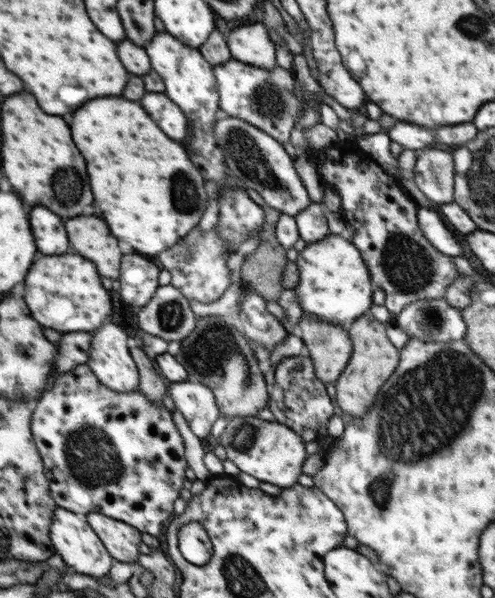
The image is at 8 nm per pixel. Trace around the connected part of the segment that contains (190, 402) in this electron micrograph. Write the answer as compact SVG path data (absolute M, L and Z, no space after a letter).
M171 382L167 393L187 421L191 432L201 439L209 435L211 425L219 417L214 391L199 382Z

